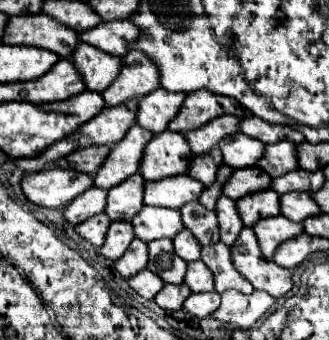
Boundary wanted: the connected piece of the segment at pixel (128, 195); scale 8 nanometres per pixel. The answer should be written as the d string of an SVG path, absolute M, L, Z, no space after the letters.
M132 174L122 184L108 190L106 214L112 220L132 220L144 208L144 178L142 174Z

